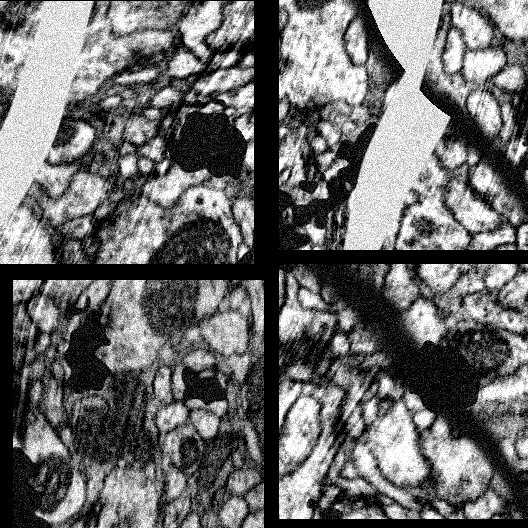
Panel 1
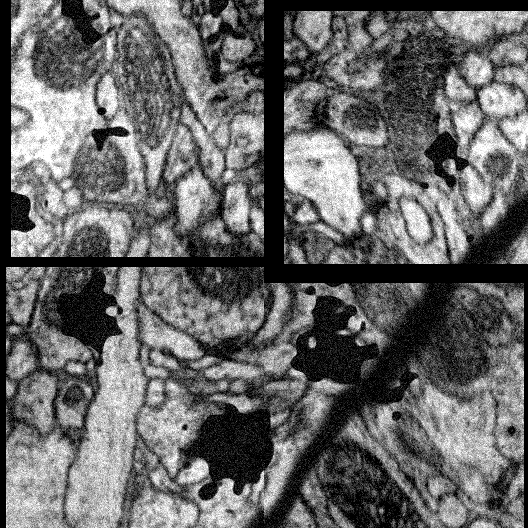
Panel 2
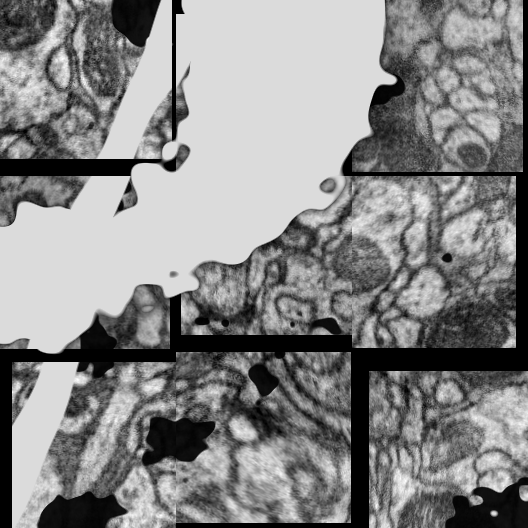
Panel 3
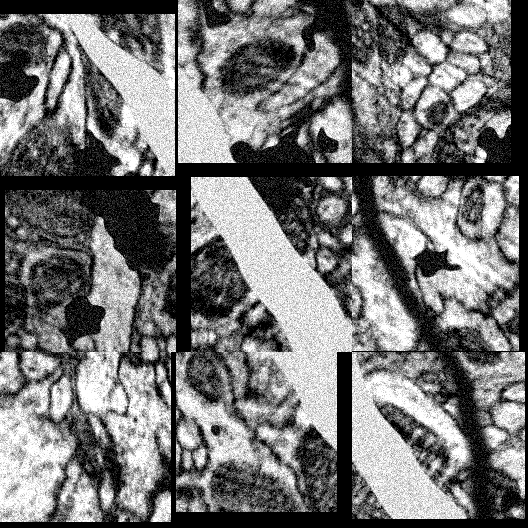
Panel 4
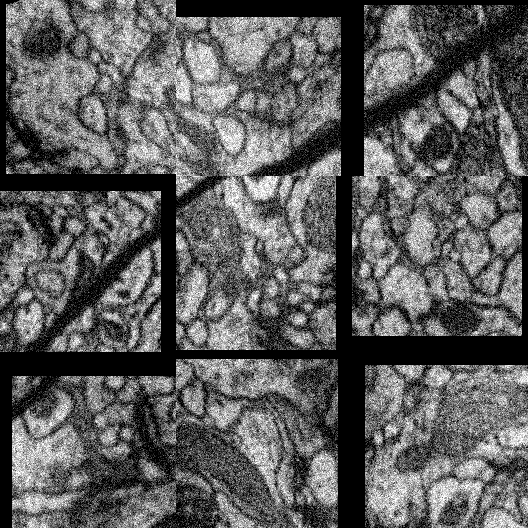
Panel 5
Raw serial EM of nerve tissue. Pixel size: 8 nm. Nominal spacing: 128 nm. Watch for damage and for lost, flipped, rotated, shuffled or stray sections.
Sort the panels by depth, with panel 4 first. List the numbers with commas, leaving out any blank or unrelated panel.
4, 2, 3, 1, 5

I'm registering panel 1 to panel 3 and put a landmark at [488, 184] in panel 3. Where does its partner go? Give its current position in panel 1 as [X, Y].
[203, 479]

